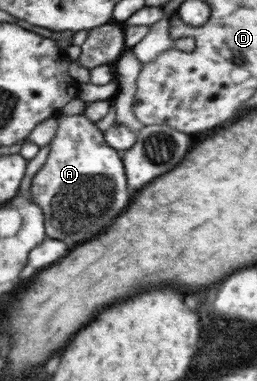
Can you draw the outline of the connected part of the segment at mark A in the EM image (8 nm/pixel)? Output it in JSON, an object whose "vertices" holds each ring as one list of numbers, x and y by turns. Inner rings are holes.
{"vertices":[[82,114,64,115,57,117,59,127,57,133,51,140,50,152,47,162,35,174,30,186,31,197,38,202,45,213,47,233,51,239,67,239,67,247,73,249,77,247,75,241,71,239,71,235,75,235,79,229,87,229,91,231,91,239,95,239,93,235,99,235,99,231,103,231,105,227,109,227,113,223,113,215,119,215,127,205,129,205,129,193,127,193,127,183,125,183,126,173,121,159,121,154,113,147,109,147,104,140,103,133,91,119]]}

